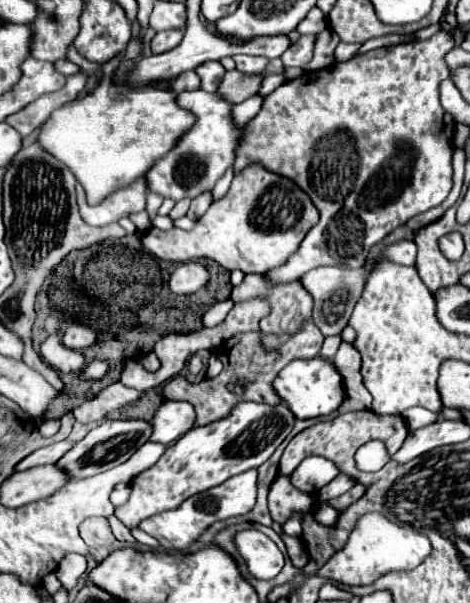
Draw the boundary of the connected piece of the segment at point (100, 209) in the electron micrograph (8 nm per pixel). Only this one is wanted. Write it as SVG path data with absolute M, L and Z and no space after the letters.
M134 180L132 184L108 194L100 204L90 206L86 202L84 188L76 184L76 194L78 194L78 206L80 206L80 216L86 220L86 224L92 226L104 226L118 222L124 216L130 216L134 212L144 210L146 206L146 180Z

